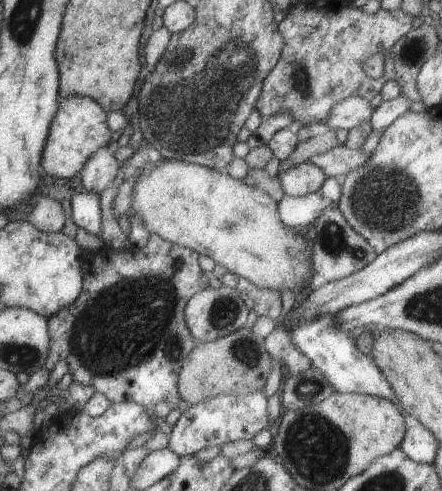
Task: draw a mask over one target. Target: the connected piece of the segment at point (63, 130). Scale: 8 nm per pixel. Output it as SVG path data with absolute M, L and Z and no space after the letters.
M79 95L59 97L56 115L52 117L52 123L48 127L48 137L40 155L40 165L48 175L71 179L96 149L111 144L110 133L106 125L106 111L98 102Z

